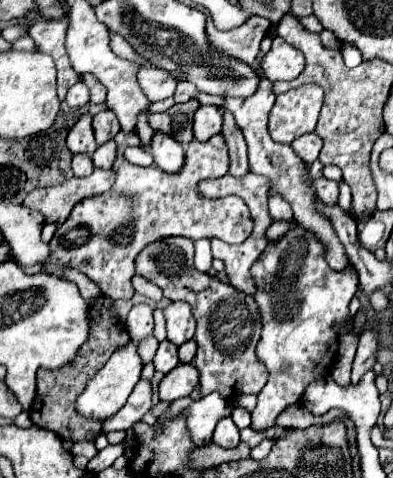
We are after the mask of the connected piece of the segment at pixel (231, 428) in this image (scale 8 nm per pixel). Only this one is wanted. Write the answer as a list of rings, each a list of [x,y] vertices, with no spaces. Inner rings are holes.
[[[231,417],[227,419],[221,419],[215,427],[215,433],[213,433],[213,441],[221,447],[237,447],[239,443],[239,429],[237,425],[233,423]]]

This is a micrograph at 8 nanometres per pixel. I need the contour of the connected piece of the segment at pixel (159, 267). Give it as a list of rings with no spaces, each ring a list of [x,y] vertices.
[[[167,237],[143,247],[135,257],[135,273],[157,285],[171,301],[187,301],[197,321],[195,341],[199,345],[193,359],[199,369],[201,393],[221,393],[237,399],[243,393],[259,393],[267,381],[267,371],[255,359],[255,345],[261,335],[261,315],[251,295],[237,291],[217,277],[201,273],[193,263],[193,241],[187,237]]]

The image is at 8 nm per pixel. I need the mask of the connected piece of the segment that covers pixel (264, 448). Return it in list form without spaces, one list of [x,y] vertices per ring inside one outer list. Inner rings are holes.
[[[263,439],[257,447],[251,449],[251,459],[255,459],[255,461],[265,459],[269,455],[269,451],[271,451],[273,445],[275,445],[275,439]]]

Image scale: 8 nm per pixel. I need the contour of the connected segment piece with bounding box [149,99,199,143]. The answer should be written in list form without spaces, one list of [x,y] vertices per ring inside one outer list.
[[[189,99],[187,103],[175,103],[163,113],[149,115],[149,123],[157,131],[173,135],[173,139],[177,139],[179,143],[189,143],[193,139],[193,115],[197,109],[197,99]]]

